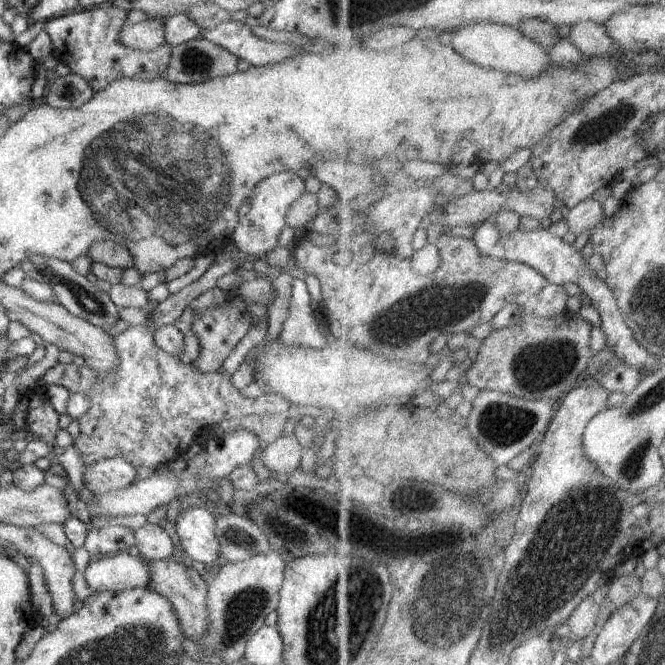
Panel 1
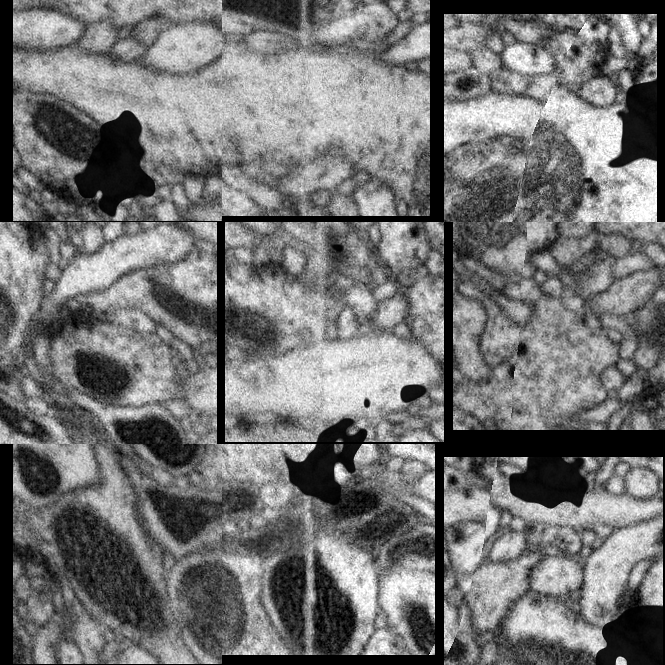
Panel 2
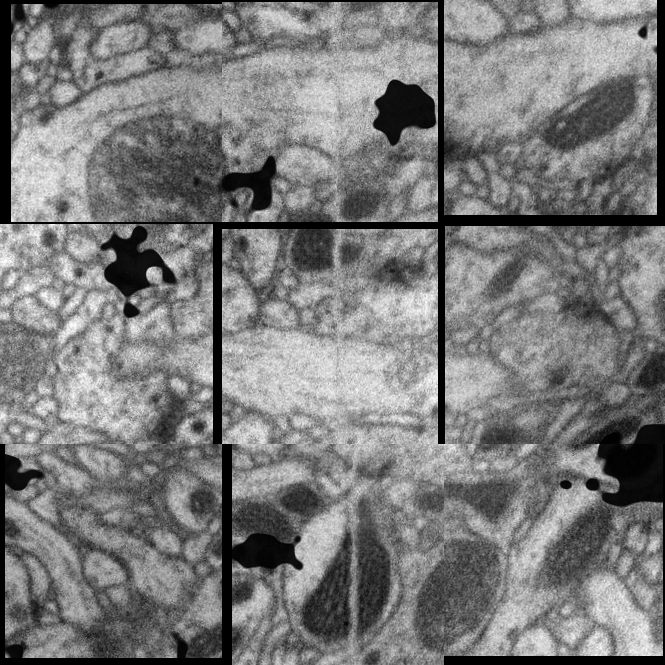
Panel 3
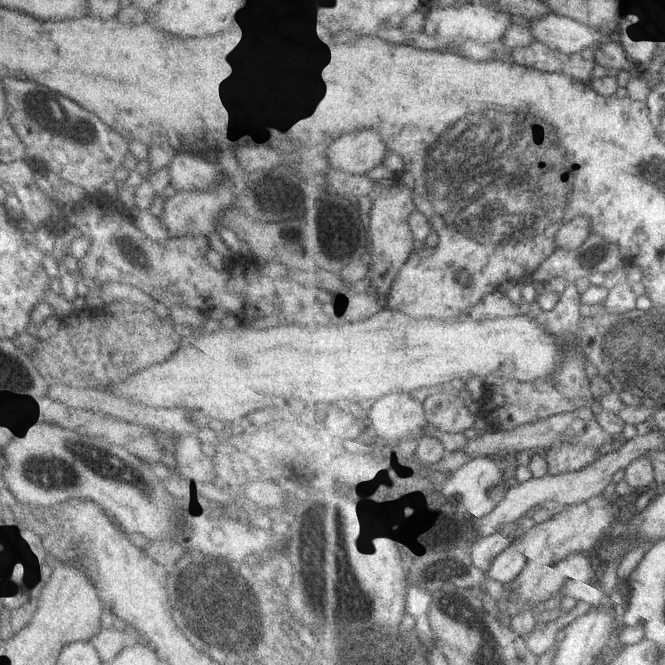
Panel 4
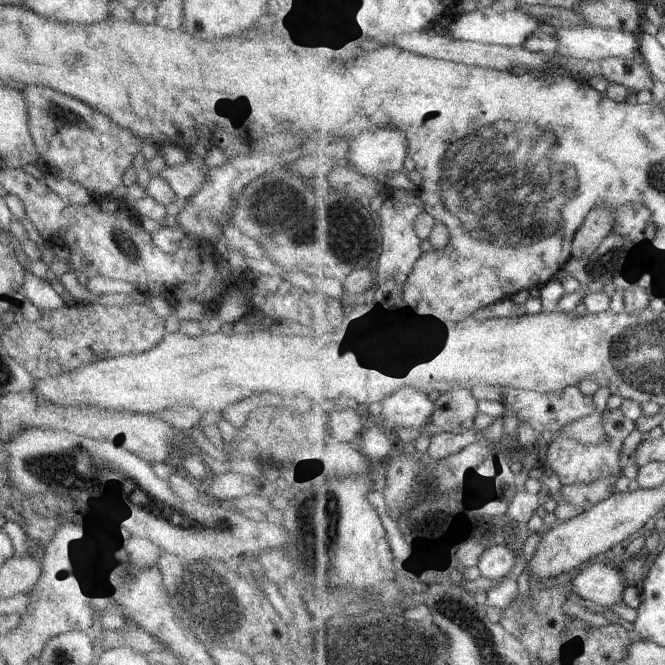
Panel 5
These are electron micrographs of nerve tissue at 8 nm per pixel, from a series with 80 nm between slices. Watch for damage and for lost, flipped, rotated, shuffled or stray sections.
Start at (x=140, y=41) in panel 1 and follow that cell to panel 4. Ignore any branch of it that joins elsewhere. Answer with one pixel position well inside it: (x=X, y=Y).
(x=568, y=36)

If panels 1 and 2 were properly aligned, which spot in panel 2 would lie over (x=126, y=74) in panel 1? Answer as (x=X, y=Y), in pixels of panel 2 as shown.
(x=527, y=98)

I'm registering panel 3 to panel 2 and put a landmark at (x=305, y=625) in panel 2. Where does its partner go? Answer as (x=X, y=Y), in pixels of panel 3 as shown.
(x=357, y=625)

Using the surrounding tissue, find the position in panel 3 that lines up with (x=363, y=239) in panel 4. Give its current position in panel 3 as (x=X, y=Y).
(x=286, y=251)

